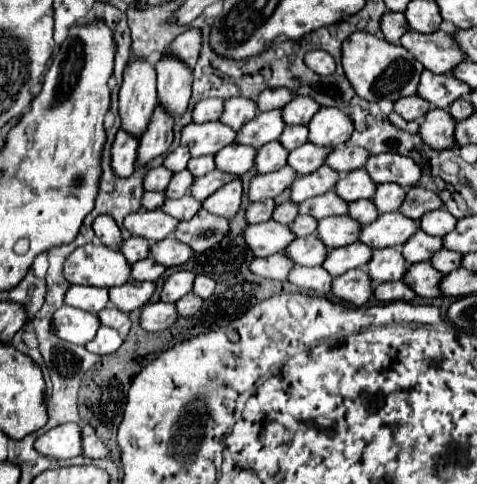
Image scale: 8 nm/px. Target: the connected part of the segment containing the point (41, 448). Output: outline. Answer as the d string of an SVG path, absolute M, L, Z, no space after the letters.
M64 423L60 427L54 427L36 439L34 449L54 459L72 459L82 453L80 427L76 423Z

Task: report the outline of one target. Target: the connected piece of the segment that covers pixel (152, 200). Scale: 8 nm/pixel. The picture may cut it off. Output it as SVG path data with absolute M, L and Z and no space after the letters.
M144 193L142 207L144 209L160 209L164 203L164 193Z

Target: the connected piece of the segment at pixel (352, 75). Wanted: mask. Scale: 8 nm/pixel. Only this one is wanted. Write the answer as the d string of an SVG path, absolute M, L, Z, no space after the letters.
M362 31L352 33L352 37L342 43L342 67L356 95L366 101L396 101L398 97L414 95L420 73L424 71L424 65L420 65L402 45L388 43Z

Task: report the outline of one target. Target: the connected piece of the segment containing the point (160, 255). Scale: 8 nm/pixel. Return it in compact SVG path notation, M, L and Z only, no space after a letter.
M172 235L162 239L162 241L156 241L150 245L150 257L164 265L164 267L176 267L176 265L182 265L186 263L190 257L192 257L192 249L188 249L188 245L176 241Z

